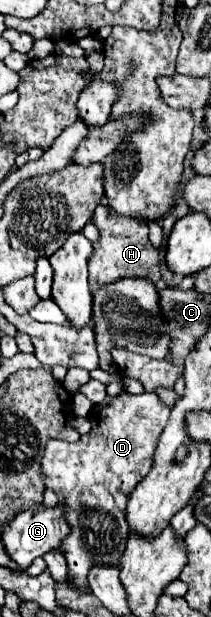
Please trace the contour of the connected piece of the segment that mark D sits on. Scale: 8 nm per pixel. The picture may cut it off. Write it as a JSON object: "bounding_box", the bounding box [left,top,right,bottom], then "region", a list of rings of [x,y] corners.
{"bounding_box":[41,392,171,588],"region":[[[121,392],[113,398],[107,398],[103,404],[93,406],[91,410],[91,432],[81,436],[79,442],[65,442],[65,440],[47,440],[45,454],[41,460],[41,474],[43,482],[49,490],[55,492],[59,498],[59,504],[67,504],[67,522],[71,524],[71,532],[67,534],[67,540],[61,544],[61,554],[67,560],[69,574],[67,578],[75,586],[87,588],[87,572],[95,564],[103,566],[119,566],[121,556],[127,546],[129,528],[127,528],[127,516],[123,516],[123,508],[127,506],[127,500],[135,486],[147,476],[153,464],[153,450],[157,446],[157,440],[169,420],[171,408],[167,404],[159,404],[159,396],[153,392],[143,392],[139,396]]]}

